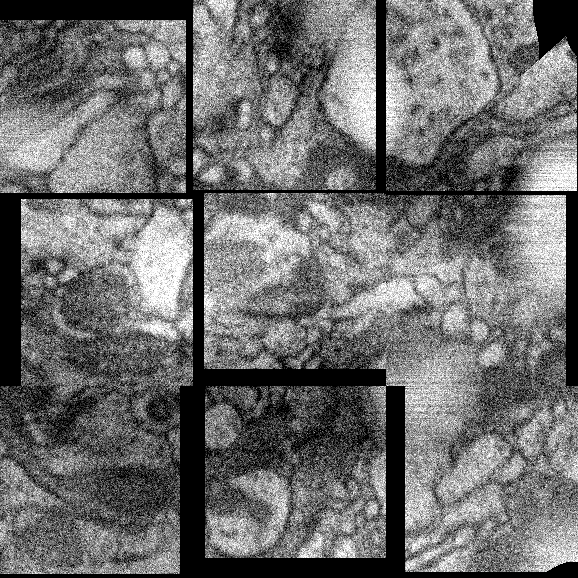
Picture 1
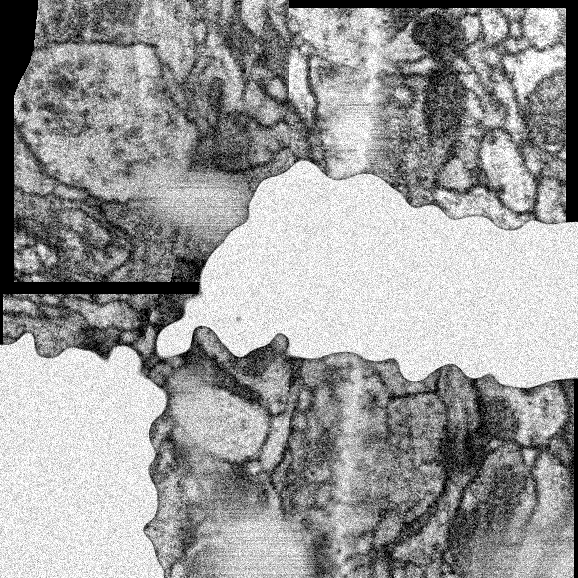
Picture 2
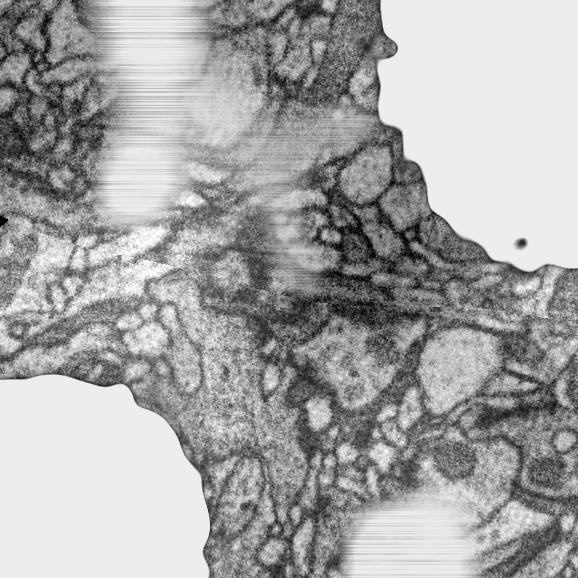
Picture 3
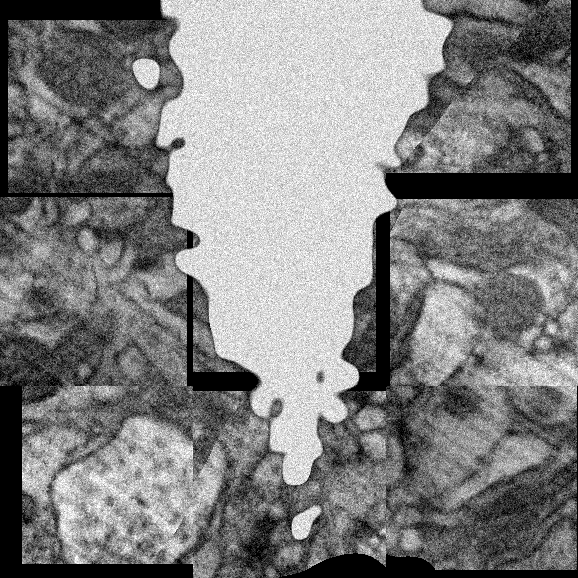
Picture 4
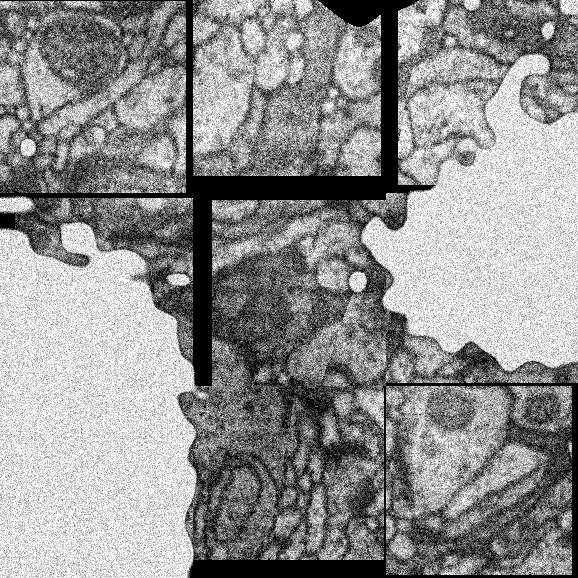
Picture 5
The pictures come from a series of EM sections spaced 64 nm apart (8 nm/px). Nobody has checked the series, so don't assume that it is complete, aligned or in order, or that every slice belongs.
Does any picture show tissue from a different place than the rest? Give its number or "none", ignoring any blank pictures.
none

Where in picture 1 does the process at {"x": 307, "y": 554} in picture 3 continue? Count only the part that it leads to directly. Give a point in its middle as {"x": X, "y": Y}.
{"x": 222, "y": 0}

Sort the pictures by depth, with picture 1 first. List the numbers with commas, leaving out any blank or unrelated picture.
1, 4, 2, 5, 3

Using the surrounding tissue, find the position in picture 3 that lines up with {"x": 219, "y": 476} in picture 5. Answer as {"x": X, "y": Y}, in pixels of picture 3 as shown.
{"x": 219, "y": 471}

